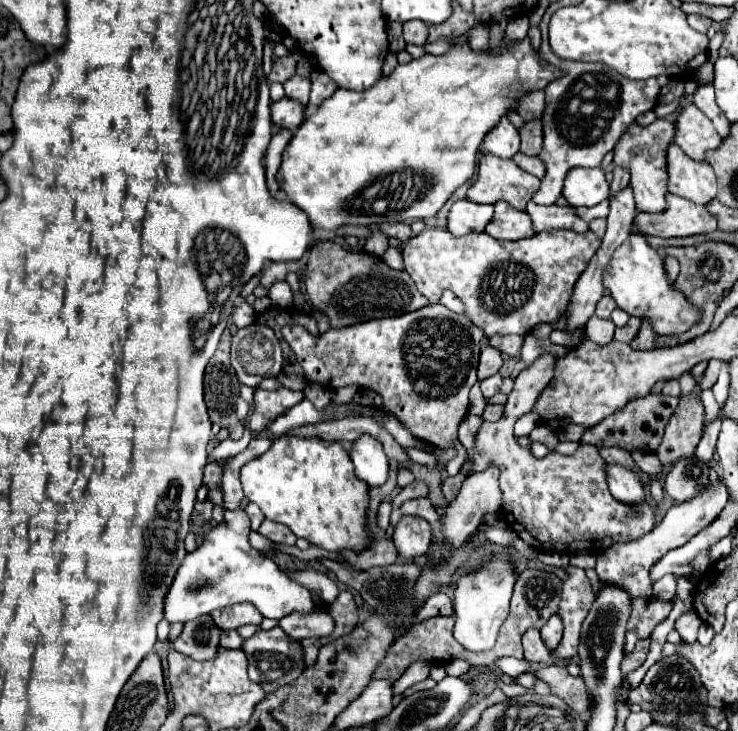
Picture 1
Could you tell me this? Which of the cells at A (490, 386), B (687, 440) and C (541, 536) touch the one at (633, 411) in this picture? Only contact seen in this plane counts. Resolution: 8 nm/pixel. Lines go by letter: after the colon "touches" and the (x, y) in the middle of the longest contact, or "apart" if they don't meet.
A: apart
B: touches (667, 424)
C: touches (589, 443)

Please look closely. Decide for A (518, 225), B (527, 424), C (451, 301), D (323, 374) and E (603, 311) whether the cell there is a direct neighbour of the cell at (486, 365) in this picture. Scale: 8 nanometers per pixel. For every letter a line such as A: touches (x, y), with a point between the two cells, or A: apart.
A: apart
B: apart
C: apart
D: touches (478, 362)
E: apart

